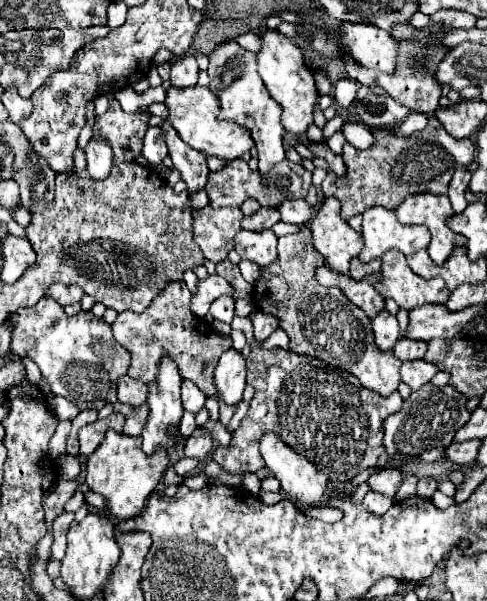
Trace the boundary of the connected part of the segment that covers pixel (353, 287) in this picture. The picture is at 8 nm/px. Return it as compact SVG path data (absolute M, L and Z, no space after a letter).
M320 267L316 269L316 279L320 281L320 285L332 285L332 287L340 287L342 293L354 303L358 305L370 319L374 319L382 309L384 309L384 297L374 289L374 285L370 281L354 281L348 275L340 275L334 273L328 267Z

